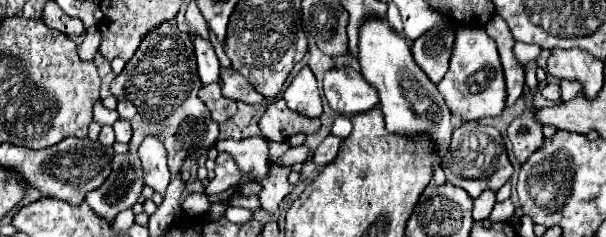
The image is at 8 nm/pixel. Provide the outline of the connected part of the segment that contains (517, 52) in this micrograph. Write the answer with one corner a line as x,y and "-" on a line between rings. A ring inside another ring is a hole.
516,42
514,44
514,58
518,58
518,62
520,64
528,64
528,62
534,62
534,60
538,60
538,56
540,56
540,48
538,46
534,46
534,44
524,44
524,42

